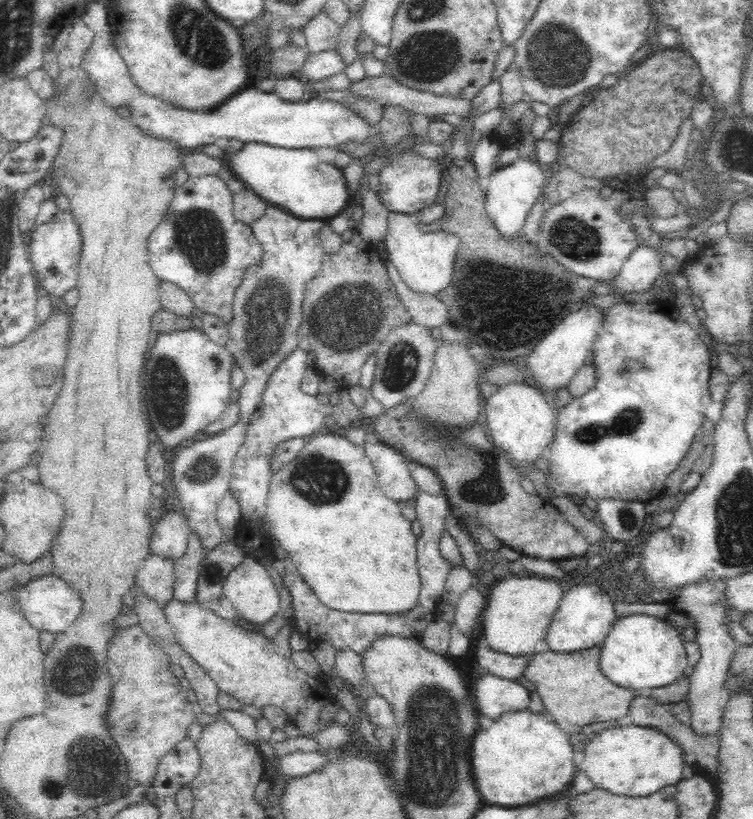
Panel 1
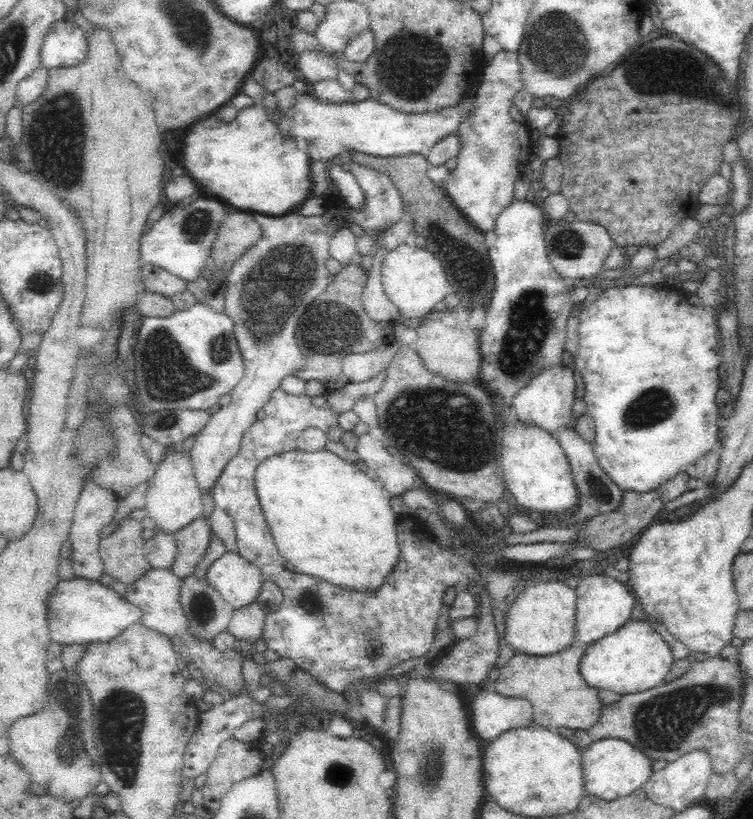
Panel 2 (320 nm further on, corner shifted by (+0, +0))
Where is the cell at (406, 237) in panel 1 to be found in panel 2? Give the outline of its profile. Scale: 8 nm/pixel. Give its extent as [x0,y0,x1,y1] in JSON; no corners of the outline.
[381,243,451,321]

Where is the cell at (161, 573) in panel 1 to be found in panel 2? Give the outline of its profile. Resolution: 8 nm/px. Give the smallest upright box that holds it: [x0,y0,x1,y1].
[143,528,177,569]

